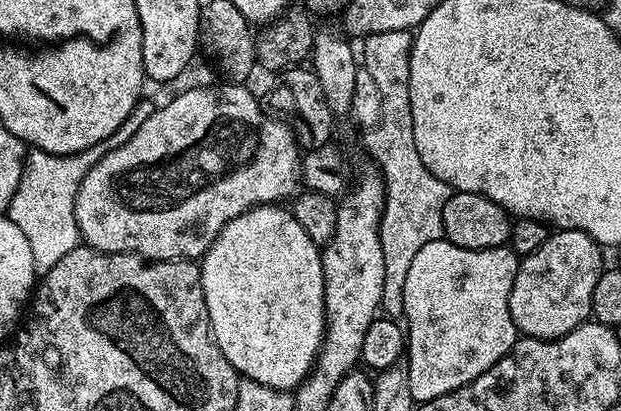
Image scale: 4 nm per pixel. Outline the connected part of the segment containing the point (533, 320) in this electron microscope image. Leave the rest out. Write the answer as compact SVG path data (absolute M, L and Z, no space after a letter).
M564 228L551 231L540 250L519 259L508 306L522 336L559 340L591 319L592 290L604 271L602 252L588 234Z

